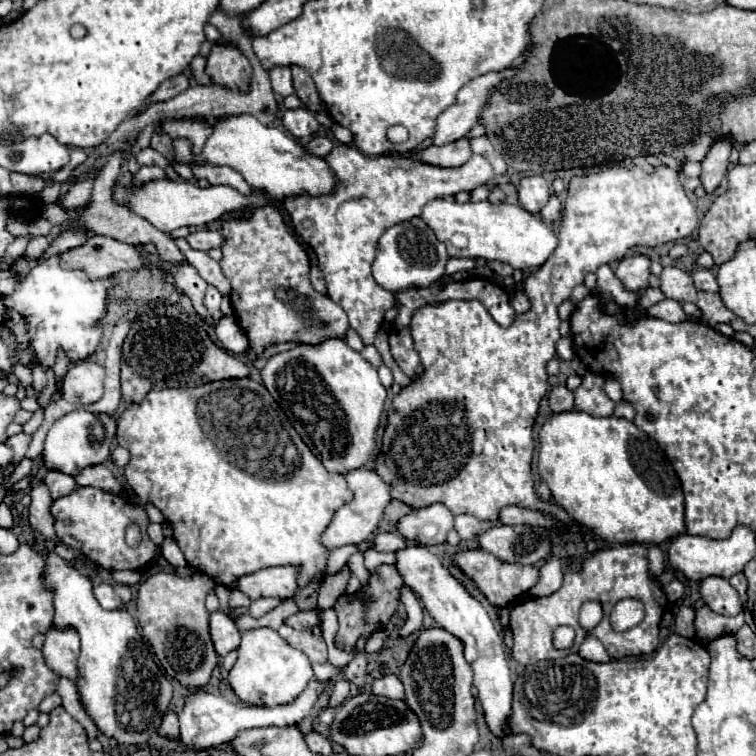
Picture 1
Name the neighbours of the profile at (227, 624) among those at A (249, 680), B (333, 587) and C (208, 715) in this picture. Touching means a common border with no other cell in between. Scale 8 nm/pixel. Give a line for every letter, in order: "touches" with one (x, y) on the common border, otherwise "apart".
A: touches (240, 641)
B: apart
C: apart

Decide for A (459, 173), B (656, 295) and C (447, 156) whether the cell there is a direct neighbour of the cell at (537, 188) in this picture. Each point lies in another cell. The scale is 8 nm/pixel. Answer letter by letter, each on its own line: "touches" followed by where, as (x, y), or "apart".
A: apart
B: apart
C: apart

